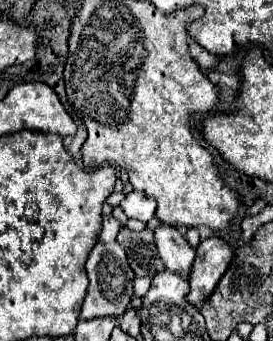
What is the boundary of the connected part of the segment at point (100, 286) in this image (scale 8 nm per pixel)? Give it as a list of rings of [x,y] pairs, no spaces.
[[[104,215],[98,243],[94,245],[94,249],[90,251],[90,257],[86,261],[86,273],[88,273],[90,285],[88,285],[88,293],[84,297],[84,303],[82,303],[80,319],[94,319],[94,317],[104,317],[104,315],[122,315],[126,311],[130,299],[132,299],[132,281],[136,275],[128,265],[128,257],[126,257],[124,249],[116,243],[116,235],[123,227],[132,231],[142,231],[146,228],[146,224],[129,219],[126,225],[122,226],[112,215]]]

